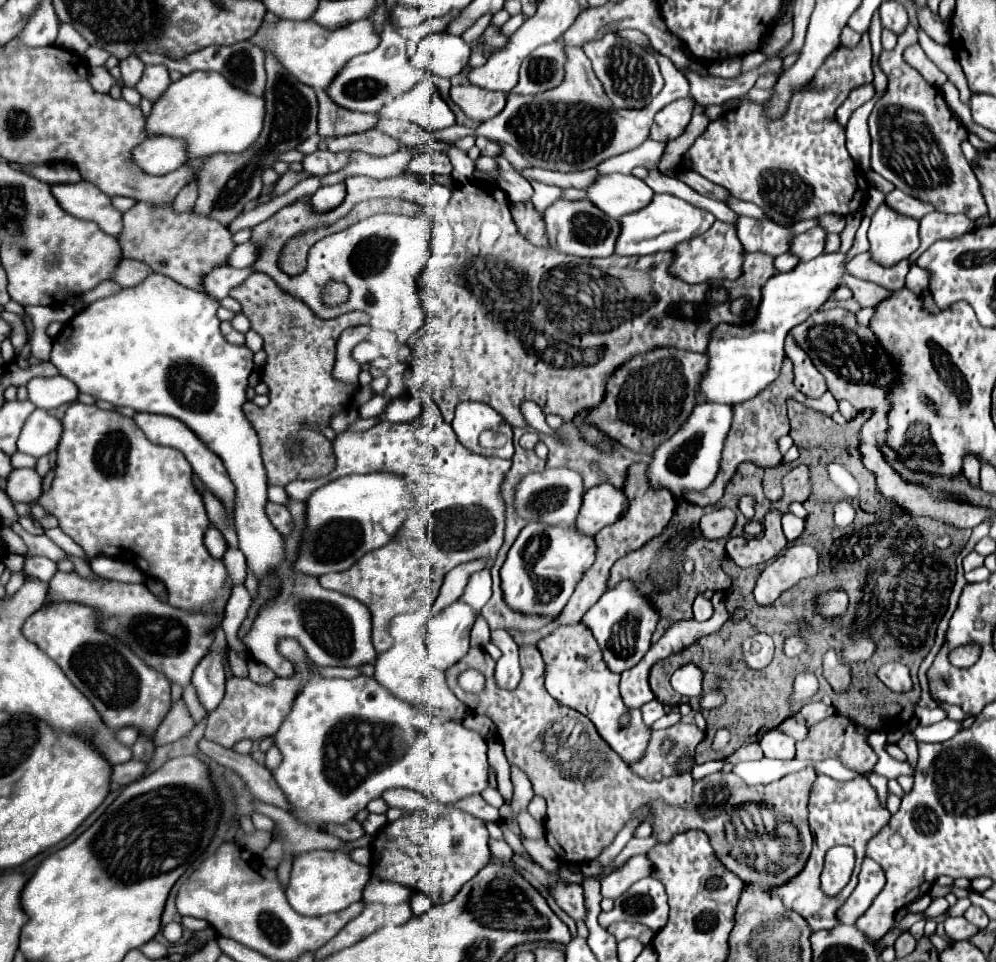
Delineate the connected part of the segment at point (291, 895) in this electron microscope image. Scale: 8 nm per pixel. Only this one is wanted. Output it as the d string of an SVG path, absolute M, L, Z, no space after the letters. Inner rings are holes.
M313 850L297 854L287 886L287 900L291 908L303 916L323 916L341 912L353 902L361 900L363 888L371 878L371 868L357 864L347 852L341 850Z

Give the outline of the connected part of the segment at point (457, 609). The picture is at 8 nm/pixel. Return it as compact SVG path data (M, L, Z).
M455 600L451 606L443 608L437 616L431 618L425 644L435 668L447 670L463 654L467 654L469 632L475 618L477 612L461 600Z

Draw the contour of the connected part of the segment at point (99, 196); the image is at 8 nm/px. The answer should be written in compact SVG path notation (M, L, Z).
M91 182L77 184L57 184L51 188L57 202L65 212L81 220L97 222L107 234L119 236L123 228L123 212L111 204L111 198L105 192L99 192Z

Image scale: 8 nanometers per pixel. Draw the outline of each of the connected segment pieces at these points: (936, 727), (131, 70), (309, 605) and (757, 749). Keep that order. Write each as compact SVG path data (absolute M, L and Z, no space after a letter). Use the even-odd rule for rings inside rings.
M945 718L945 720L941 720L941 722L933 724L933 726L927 726L927 728L917 726L917 730L915 730L913 734L915 734L917 740L927 740L927 742L945 742L945 740L953 738L953 736L955 736L957 732L961 732L961 730L963 730L961 722Z
M127 56L121 60L119 68L121 68L121 76L125 80L125 86L135 86L143 74L143 62L137 56Z
M305 574L283 576L279 594L269 598L259 608L251 630L243 638L243 644L255 662L269 666L278 677L288 677L294 673L294 667L277 652L277 642L285 636L297 638L317 666L361 666L377 658L371 644L369 608L351 596L325 590L317 578Z
M757 742L745 744L743 748L735 750L735 754L727 756L725 762L729 764L737 764L737 762L743 762L743 760L761 760L764 757L763 751Z

